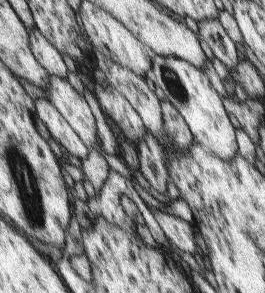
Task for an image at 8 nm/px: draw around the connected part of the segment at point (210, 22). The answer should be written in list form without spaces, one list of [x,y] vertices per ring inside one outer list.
[[[217,18],[197,21],[196,24],[198,26],[196,30],[198,37],[211,50],[213,57],[215,56],[219,62],[222,62],[230,70],[238,64],[239,59],[235,45],[229,39]]]

